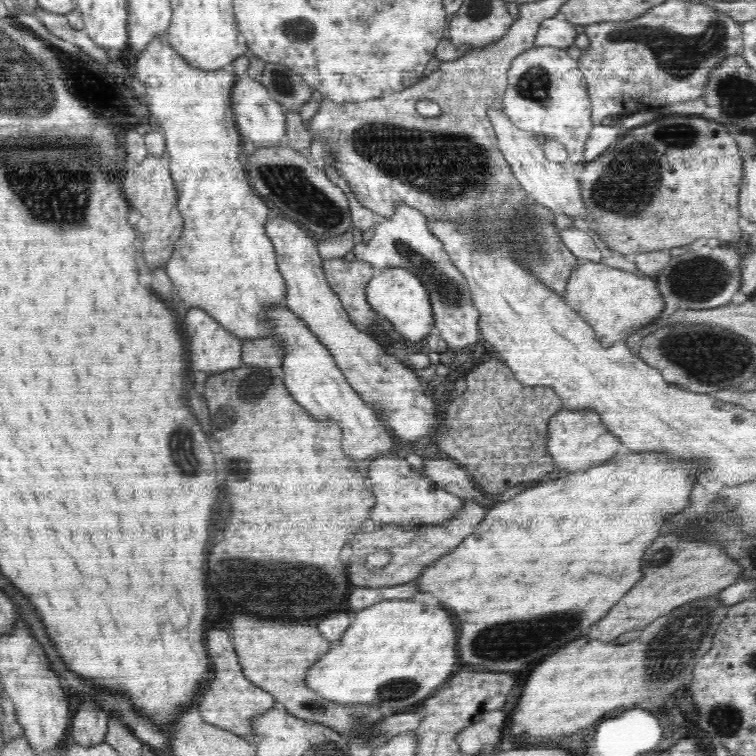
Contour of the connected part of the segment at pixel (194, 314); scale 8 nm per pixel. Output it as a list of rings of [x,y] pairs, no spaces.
[[[190,308],[184,316],[184,328],[188,334],[188,346],[190,346],[190,360],[188,366],[190,370],[206,372],[209,375],[222,373],[230,369],[235,369],[243,365],[242,350],[243,341],[232,336],[216,319],[202,309]]]

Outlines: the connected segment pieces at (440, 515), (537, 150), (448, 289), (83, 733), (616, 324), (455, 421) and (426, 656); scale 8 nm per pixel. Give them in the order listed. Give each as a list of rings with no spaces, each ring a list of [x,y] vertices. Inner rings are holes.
[[[384,454],[370,462],[367,473],[368,482],[372,483],[375,505],[369,513],[376,528],[380,525],[400,525],[404,530],[418,526],[438,525],[456,518],[463,508],[463,499],[445,491],[420,471],[414,471],[406,459],[396,455]]]
[[[490,110],[488,115],[504,159],[508,160],[508,165],[516,174],[516,179],[520,180],[520,185],[524,190],[527,190],[530,198],[555,215],[568,214],[568,216],[574,216],[574,220],[576,216],[582,216],[586,220],[588,212],[591,210],[587,204],[582,204],[582,200],[580,200],[580,184],[572,176],[568,176],[563,163],[547,161],[543,146],[537,142],[536,134],[516,128],[504,112]],[[570,180],[574,180],[574,184],[568,184]]]
[[[403,205],[397,209],[394,218],[377,219],[373,226],[373,235],[362,243],[354,244],[352,250],[355,252],[356,260],[372,265],[376,272],[392,268],[408,269],[408,272],[428,290],[438,334],[446,340],[446,344],[452,350],[458,350],[478,342],[476,338],[480,336],[478,327],[481,314],[474,305],[468,280],[464,279],[462,271],[451,261],[443,242],[431,233],[427,221],[425,215],[418,210]]]
[[[84,699],[80,706],[74,708],[71,734],[74,742],[90,746],[104,741],[108,719],[108,713],[100,709],[100,704]]]
[[[581,261],[572,272],[562,300],[594,329],[603,347],[630,337],[652,321],[658,320],[664,310],[664,299],[654,278],[636,276],[624,269],[590,261]]]
[[[495,357],[474,367],[466,376],[467,390],[459,397],[448,401],[442,433],[436,437],[440,456],[454,459],[464,467],[474,486],[488,496],[506,493],[512,488],[532,488],[548,480],[552,472],[552,457],[545,448],[548,442],[550,418],[563,408],[560,397],[547,386],[529,387],[520,384],[513,376],[512,369]]]
[[[387,600],[382,601],[380,604],[373,604],[368,608],[360,609],[354,622],[350,624],[350,628],[342,634],[342,638],[338,641],[332,642],[333,647],[330,653],[326,657],[320,658],[320,660],[312,666],[312,670],[308,672],[307,684],[312,691],[319,692],[320,696],[324,699],[331,700],[338,703],[371,703],[372,706],[384,710],[387,716],[395,715],[396,713],[404,713],[406,710],[420,707],[420,705],[428,698],[432,697],[440,686],[446,685],[452,672],[454,672],[454,666],[456,666],[456,626],[452,624],[452,616],[448,610],[442,610],[442,608],[436,608],[436,606],[430,606],[430,604],[420,604],[420,602],[412,602],[412,600]]]

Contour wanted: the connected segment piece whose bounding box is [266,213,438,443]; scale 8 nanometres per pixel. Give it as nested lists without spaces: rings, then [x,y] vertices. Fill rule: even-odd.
[[[272,214],[268,224],[266,224],[267,237],[271,238],[275,246],[275,255],[279,271],[284,278],[287,286],[286,306],[289,312],[294,313],[304,324],[308,325],[309,332],[316,336],[322,345],[328,347],[334,357],[336,364],[340,367],[342,374],[347,378],[350,386],[359,394],[359,396],[374,408],[378,408],[392,430],[396,432],[395,436],[400,436],[404,440],[416,442],[420,438],[430,438],[434,436],[434,430],[438,424],[436,418],[436,408],[432,400],[422,392],[422,384],[415,371],[406,366],[394,354],[388,354],[383,345],[376,341],[372,335],[366,334],[360,330],[348,316],[347,310],[343,307],[340,297],[330,289],[325,280],[323,271],[323,256],[318,252],[316,241],[302,228],[298,223],[290,222],[284,216]]]

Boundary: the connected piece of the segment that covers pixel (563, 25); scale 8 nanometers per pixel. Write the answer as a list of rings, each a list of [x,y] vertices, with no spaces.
[[[560,16],[544,19],[538,29],[536,47],[556,47],[574,53],[575,38],[578,37],[575,25]]]

